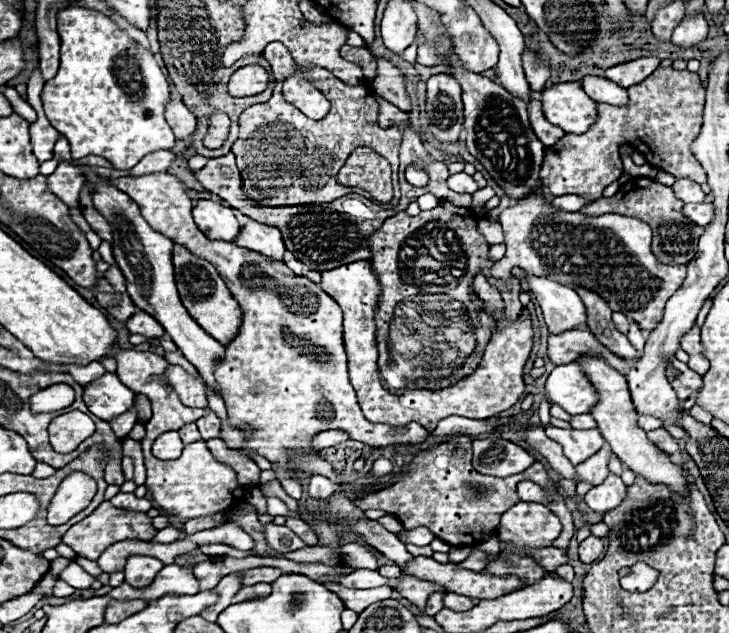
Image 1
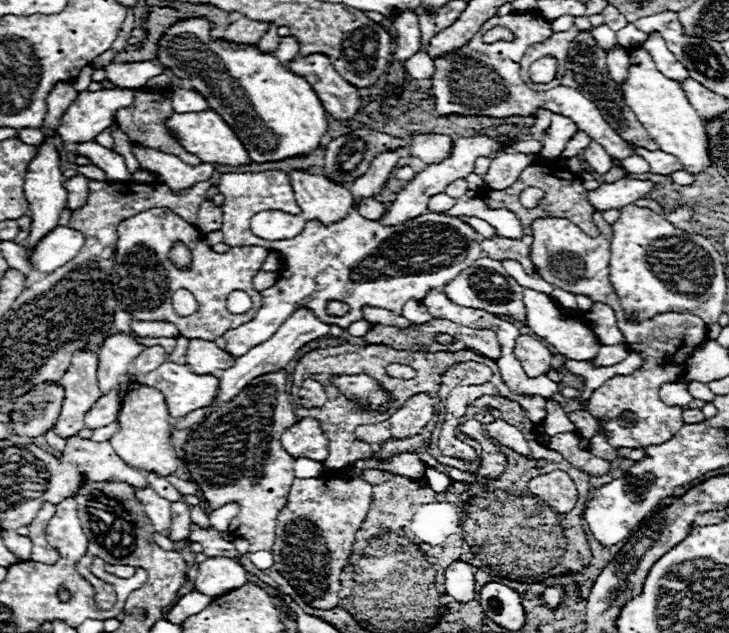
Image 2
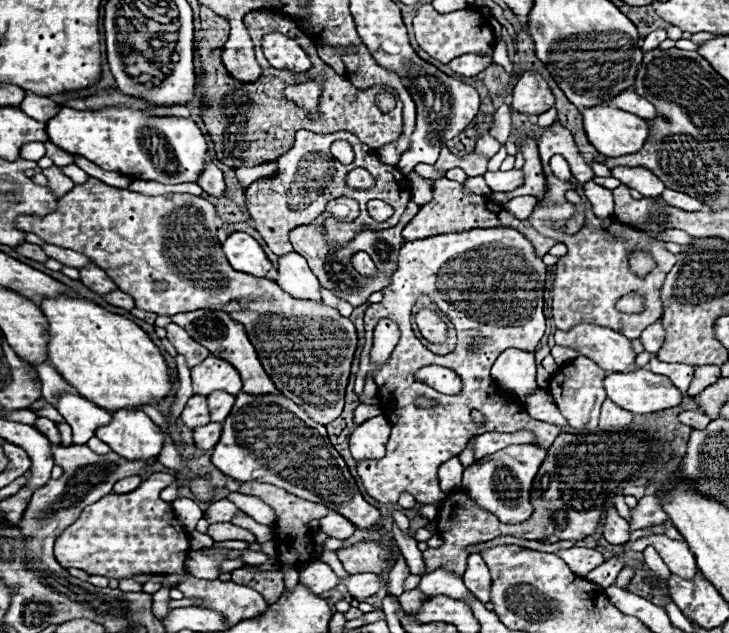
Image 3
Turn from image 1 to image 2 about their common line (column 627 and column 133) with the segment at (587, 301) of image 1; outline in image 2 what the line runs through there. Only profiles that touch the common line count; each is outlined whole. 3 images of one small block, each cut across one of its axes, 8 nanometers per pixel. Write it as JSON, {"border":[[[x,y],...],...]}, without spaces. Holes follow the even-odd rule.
{"border":[[[116,332],[106,336],[102,348],[98,350],[98,386],[102,392],[112,390],[126,374],[126,366],[142,352],[140,342],[136,342],[130,334]]]}

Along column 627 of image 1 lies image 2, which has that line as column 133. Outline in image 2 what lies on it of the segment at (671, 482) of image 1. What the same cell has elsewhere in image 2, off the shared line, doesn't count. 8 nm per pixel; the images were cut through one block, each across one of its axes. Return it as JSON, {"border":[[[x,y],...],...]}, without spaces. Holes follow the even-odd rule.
{"border":[[[130,384],[126,396],[122,398],[122,404],[126,404],[126,408],[122,408],[122,416],[118,416],[116,420],[120,424],[120,430],[110,438],[110,444],[114,446],[118,456],[122,456],[126,464],[136,466],[140,470],[152,470],[160,476],[174,474],[180,460],[176,458],[170,446],[170,432],[172,432],[168,424],[170,414],[162,392],[146,384]]]}

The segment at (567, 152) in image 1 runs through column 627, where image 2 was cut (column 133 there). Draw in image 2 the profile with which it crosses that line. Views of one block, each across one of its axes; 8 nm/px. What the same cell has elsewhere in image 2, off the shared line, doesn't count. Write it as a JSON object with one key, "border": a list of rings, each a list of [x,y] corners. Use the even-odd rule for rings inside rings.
{"border":[[[172,78],[172,86],[170,90],[166,92],[136,92],[136,104],[128,106],[128,108],[120,108],[116,112],[116,124],[118,128],[134,142],[134,144],[142,144],[142,146],[148,146],[148,148],[154,148],[154,150],[160,150],[160,152],[170,152],[174,156],[178,156],[180,160],[186,160],[186,164],[200,164],[200,160],[186,152],[178,140],[168,132],[168,128],[164,126],[164,120],[174,114],[172,112],[172,106],[170,106],[170,98],[172,98],[172,90],[180,86],[180,80],[178,78]]]}

